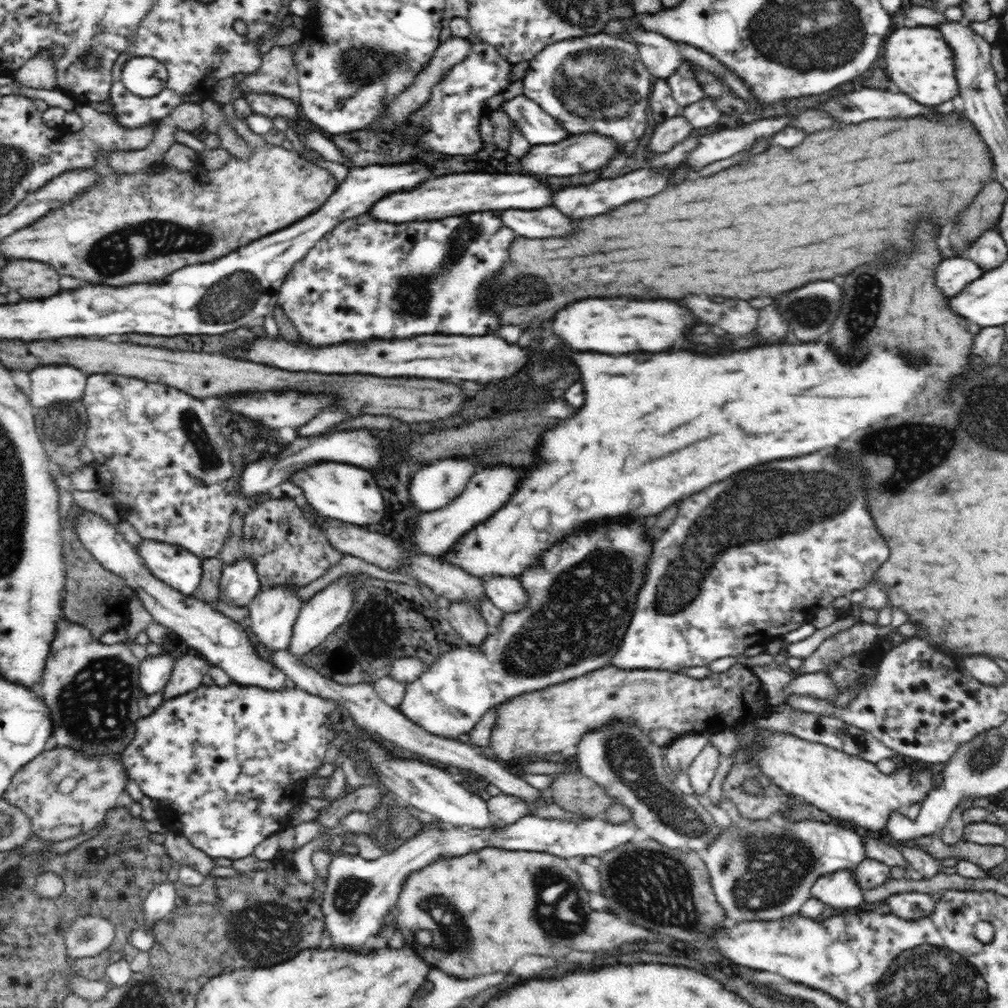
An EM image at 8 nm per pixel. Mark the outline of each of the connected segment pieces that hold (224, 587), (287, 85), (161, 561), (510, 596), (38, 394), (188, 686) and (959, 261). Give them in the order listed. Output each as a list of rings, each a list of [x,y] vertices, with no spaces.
[[[241,557],[230,565],[224,565],[220,578],[221,599],[231,601],[234,606],[247,606],[262,590],[255,562]]]
[[[275,45],[262,57],[262,64],[259,66],[259,71],[246,75],[246,78],[240,82],[241,97],[258,93],[258,95],[272,94],[280,95],[284,98],[293,100],[296,105],[299,105],[301,89],[298,84],[298,73],[294,64],[292,51],[288,47]]]
[[[143,539],[137,546],[137,553],[155,578],[185,596],[192,597],[197,592],[202,580],[203,560],[189,550]]]
[[[492,576],[492,578],[481,578],[480,580],[486,591],[486,598],[492,606],[498,607],[505,613],[513,613],[524,608],[528,595],[522,589],[522,582],[517,578]]]
[[[66,364],[38,366],[30,370],[30,402],[36,408],[48,408],[56,402],[82,400],[87,374]]]
[[[182,654],[174,662],[168,684],[164,686],[164,699],[177,698],[188,691],[202,686],[202,678],[206,676],[210,665],[199,654]]]
[[[963,256],[948,258],[936,268],[938,268],[934,270],[936,285],[947,297],[960,294],[966,288],[966,284],[978,280],[984,273],[974,261],[965,259]]]

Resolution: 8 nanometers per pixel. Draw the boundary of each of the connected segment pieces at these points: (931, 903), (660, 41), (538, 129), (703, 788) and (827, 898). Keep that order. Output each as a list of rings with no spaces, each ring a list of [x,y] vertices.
[[[904,892],[893,894],[884,900],[890,912],[904,920],[912,920],[928,916],[937,903],[931,894],[920,892]]]
[[[636,27],[629,32],[629,36],[636,44],[640,58],[649,74],[653,74],[658,79],[667,80],[684,61],[675,41],[660,33]]]
[[[526,95],[505,100],[500,111],[509,115],[512,126],[516,125],[530,144],[556,144],[568,138],[558,121]]]
[[[711,742],[706,744],[704,748],[696,756],[694,762],[687,769],[690,778],[691,787],[698,796],[705,795],[716,774],[716,769],[720,764],[722,756],[720,752]]]
[[[844,869],[820,876],[812,886],[812,897],[836,908],[852,908],[863,903],[863,892],[856,883],[854,871]]]

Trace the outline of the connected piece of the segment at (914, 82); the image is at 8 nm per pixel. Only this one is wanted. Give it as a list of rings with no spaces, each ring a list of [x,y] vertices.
[[[896,24],[883,44],[886,74],[912,100],[924,106],[938,106],[958,94],[954,55],[936,26]]]

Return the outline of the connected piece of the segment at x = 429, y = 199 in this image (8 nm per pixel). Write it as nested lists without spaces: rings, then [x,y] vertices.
[[[448,174],[442,178],[426,180],[418,184],[416,190],[392,194],[382,198],[368,210],[369,216],[378,221],[402,224],[405,222],[422,222],[422,220],[436,220],[456,214],[470,214],[470,212],[484,212],[484,210],[506,210],[506,208],[522,208],[532,210],[536,206],[552,206],[552,190],[538,182],[534,176],[520,176],[520,174]]]

